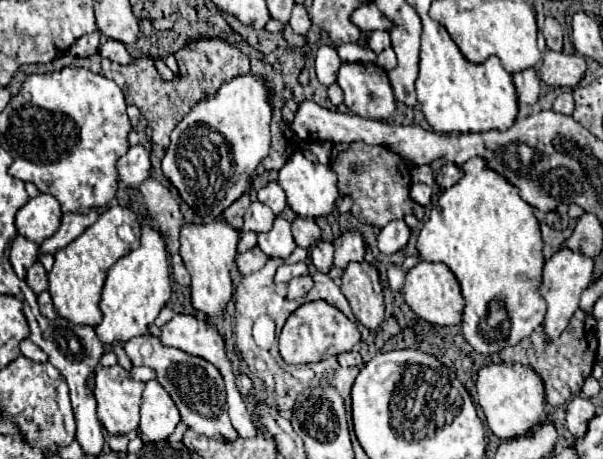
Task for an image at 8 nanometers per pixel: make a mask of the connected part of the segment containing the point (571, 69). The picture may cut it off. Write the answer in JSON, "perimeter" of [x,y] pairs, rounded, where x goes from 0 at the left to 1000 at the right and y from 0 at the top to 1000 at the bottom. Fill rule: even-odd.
{"perimeter":[[[904,111],[894,168],[914,190],[954,190],[970,168],[970,155],[973,133],[967,120]]]}

